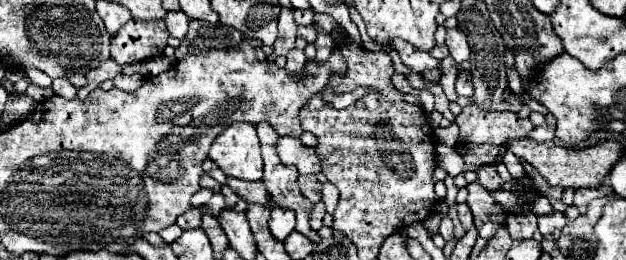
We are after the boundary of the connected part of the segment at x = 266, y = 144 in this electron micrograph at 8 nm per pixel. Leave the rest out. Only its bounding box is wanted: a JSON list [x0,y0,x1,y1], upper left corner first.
[256,121,318,242]

